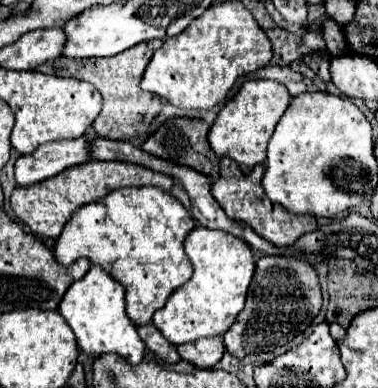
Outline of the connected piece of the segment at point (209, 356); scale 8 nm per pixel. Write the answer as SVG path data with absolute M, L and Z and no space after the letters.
M211 337L211 339L199 339L199 341L191 341L191 343L183 343L177 347L181 359L193 363L199 369L211 369L215 367L223 353L225 353L225 345L221 337Z

